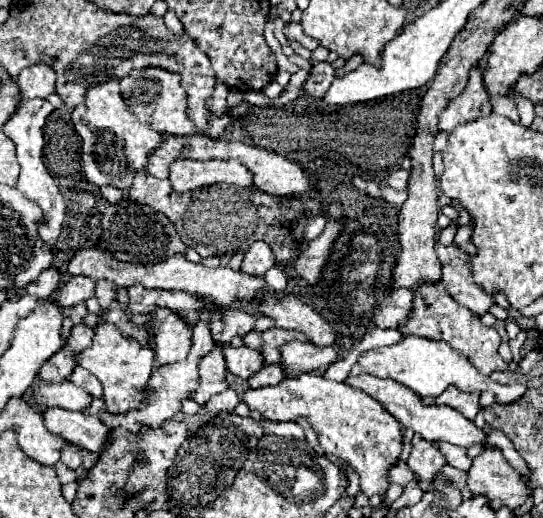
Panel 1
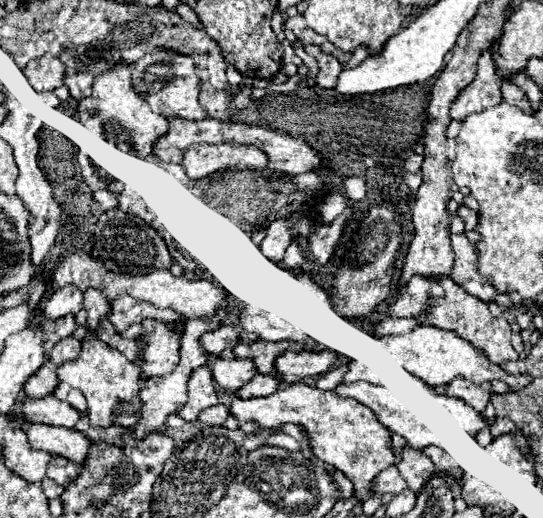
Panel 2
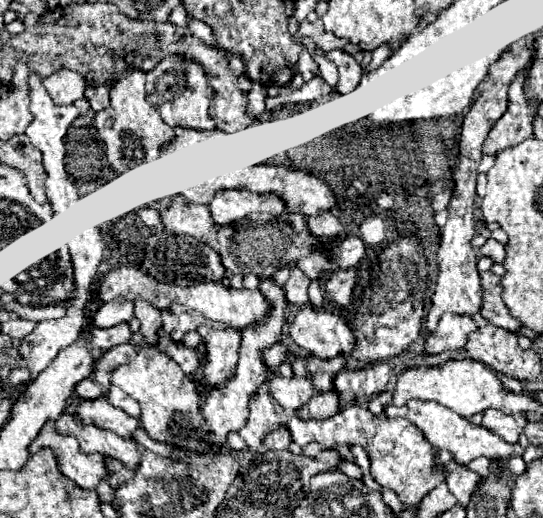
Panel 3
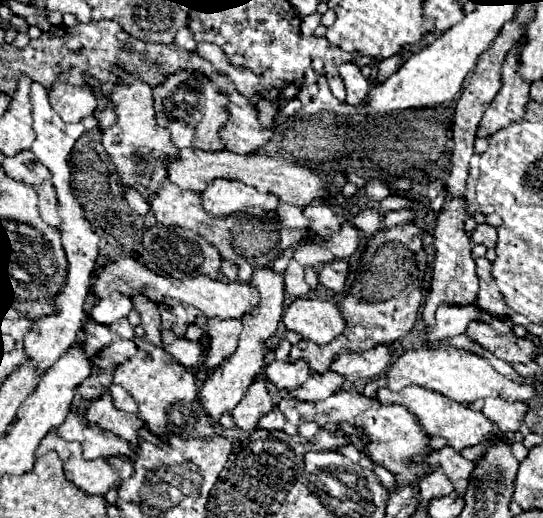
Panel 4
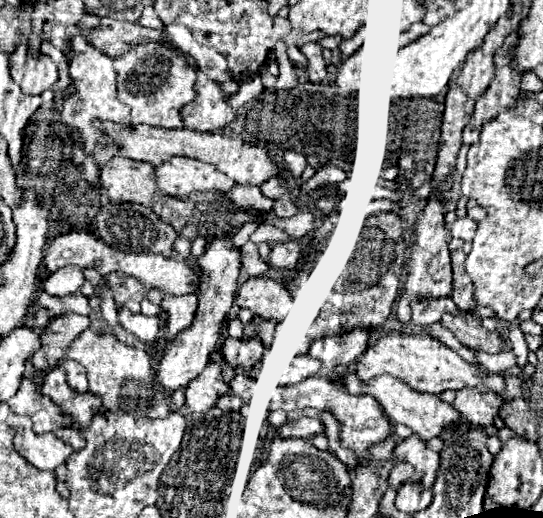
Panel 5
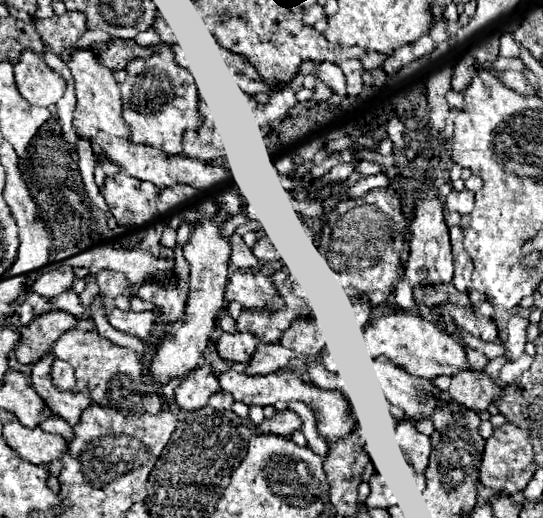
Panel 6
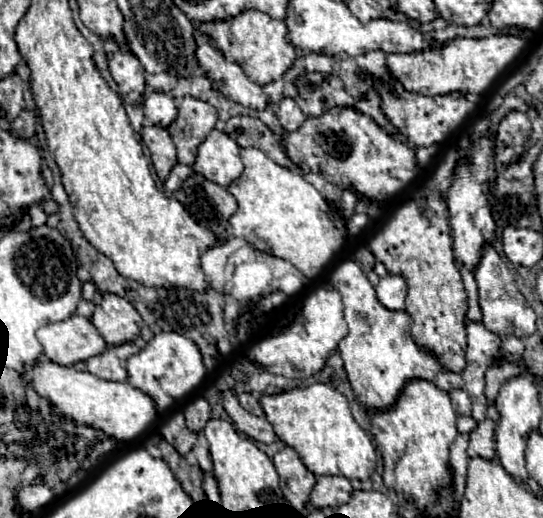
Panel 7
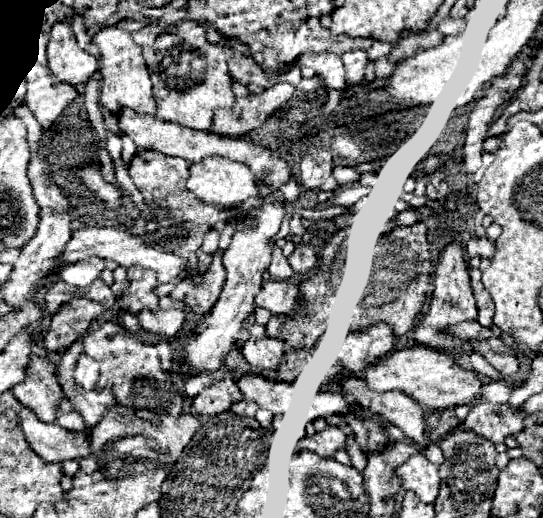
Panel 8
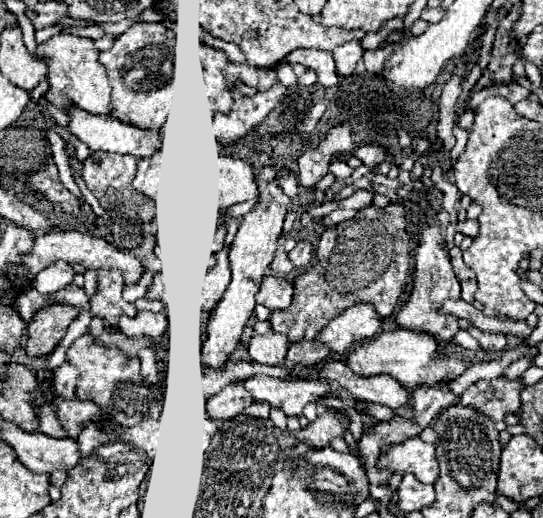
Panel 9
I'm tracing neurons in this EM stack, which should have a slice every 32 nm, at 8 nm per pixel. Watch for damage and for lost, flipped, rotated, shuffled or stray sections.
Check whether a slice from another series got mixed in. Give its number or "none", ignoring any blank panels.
7

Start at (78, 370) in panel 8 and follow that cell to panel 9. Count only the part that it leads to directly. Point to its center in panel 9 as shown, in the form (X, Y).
(66, 378)

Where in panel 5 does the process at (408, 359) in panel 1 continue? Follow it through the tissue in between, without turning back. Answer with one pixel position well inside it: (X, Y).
(428, 367)

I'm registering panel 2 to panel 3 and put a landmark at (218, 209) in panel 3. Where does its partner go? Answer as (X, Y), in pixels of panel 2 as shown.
(192, 165)

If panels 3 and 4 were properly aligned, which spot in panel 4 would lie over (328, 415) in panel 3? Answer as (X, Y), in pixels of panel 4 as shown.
(321, 397)

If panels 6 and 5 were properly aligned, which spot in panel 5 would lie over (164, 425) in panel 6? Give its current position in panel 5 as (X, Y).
(175, 429)

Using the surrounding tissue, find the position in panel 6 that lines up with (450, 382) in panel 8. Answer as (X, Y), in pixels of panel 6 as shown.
(431, 349)

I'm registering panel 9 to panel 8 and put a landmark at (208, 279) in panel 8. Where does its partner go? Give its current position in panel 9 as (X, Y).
(213, 282)

